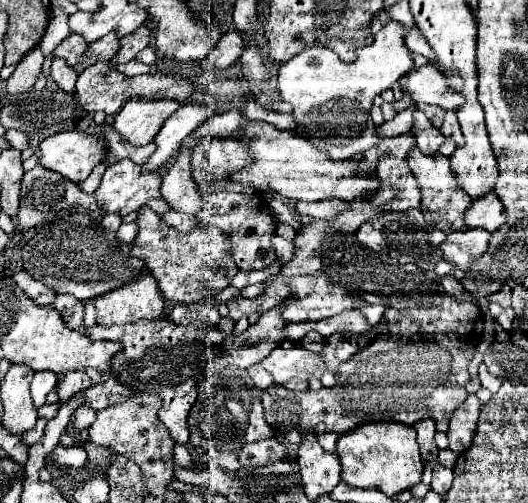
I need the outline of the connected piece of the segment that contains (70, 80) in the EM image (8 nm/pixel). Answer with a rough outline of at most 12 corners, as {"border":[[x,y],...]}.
{"border":[[53,59],[49,75],[63,91],[75,91],[77,75],[63,59]]}

